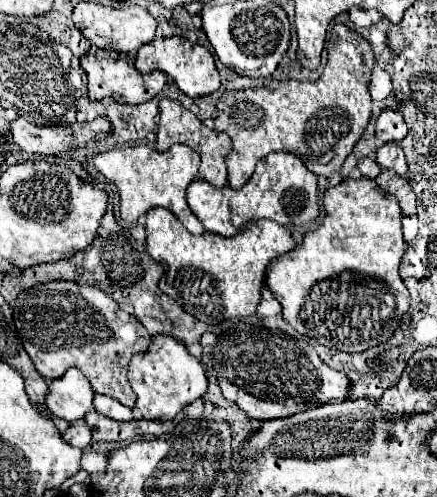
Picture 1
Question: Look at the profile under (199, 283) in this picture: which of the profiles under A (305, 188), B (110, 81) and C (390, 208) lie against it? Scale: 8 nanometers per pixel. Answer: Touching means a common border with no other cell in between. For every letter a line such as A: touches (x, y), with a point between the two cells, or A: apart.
A: touches (247, 225)
B: apart
C: touches (275, 258)

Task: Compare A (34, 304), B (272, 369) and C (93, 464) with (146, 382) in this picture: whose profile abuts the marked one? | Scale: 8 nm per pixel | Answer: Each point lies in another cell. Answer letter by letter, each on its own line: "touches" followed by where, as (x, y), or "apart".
A: touches (127, 371)
B: touches (204, 367)
C: apart

